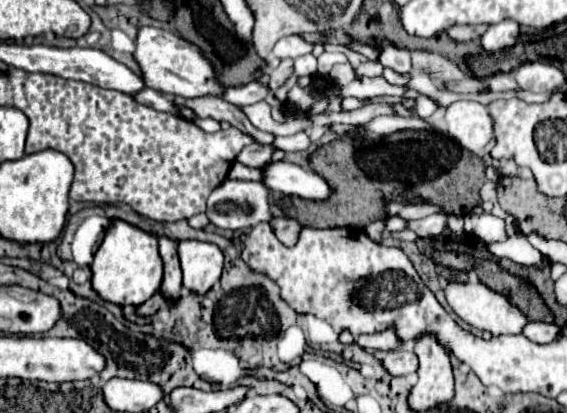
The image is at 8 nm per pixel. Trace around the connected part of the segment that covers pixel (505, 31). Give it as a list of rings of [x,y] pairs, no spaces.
[[[501,21],[497,25],[489,25],[481,39],[481,45],[487,53],[497,53],[501,49],[513,47],[519,41],[519,35],[521,31],[515,21]]]

